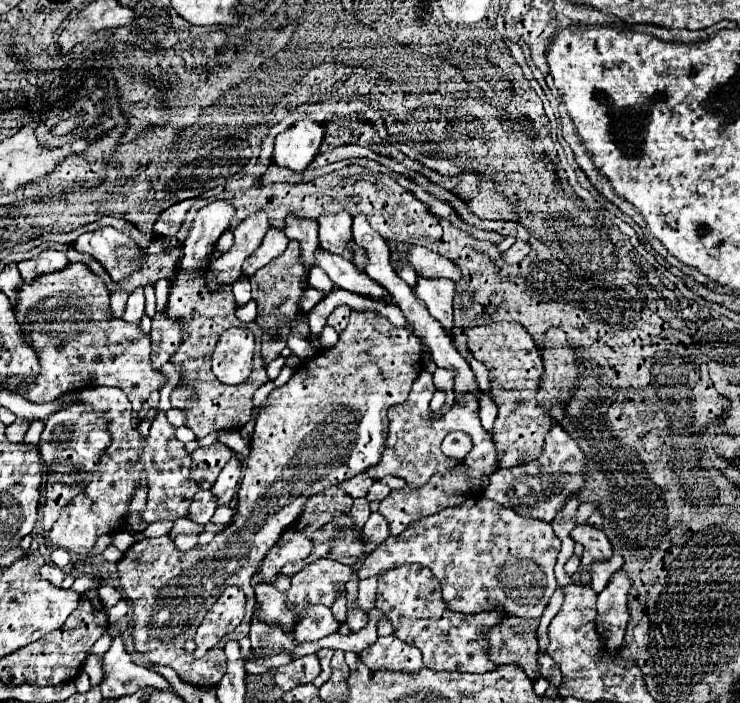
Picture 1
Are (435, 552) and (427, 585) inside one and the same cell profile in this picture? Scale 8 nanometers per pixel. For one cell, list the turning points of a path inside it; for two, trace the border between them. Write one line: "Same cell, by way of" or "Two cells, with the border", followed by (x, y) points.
Two cells, with the border (391, 569), (405, 564), (418, 564), (430, 569), (434, 577), (440, 582), (445, 604), (453, 612), (457, 612)

